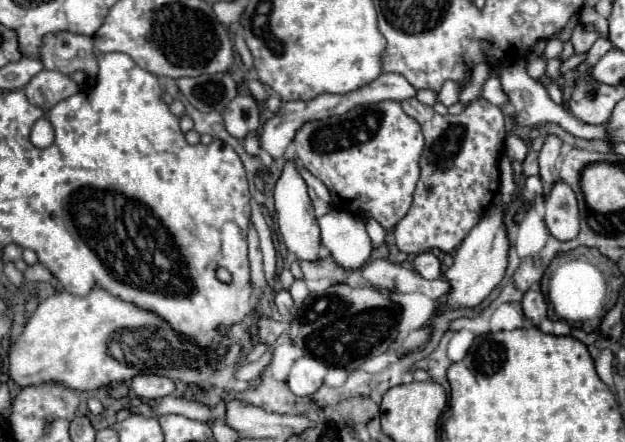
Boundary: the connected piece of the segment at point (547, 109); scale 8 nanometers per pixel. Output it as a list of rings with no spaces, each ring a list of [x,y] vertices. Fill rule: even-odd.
[[[519,58],[519,60],[513,60],[511,64],[507,64],[501,72],[501,86],[503,86],[503,92],[507,94],[509,102],[513,104],[515,112],[513,112],[513,124],[523,128],[523,126],[537,126],[537,124],[547,124],[547,122],[555,122],[559,126],[563,126],[567,132],[571,132],[573,136],[579,136],[579,138],[597,138],[597,140],[609,140],[609,134],[607,134],[607,126],[587,126],[585,122],[579,122],[571,112],[565,112],[559,104],[555,104],[547,90],[543,88],[541,82],[537,82],[535,78],[531,78],[527,74],[527,68],[525,68],[525,60]]]

